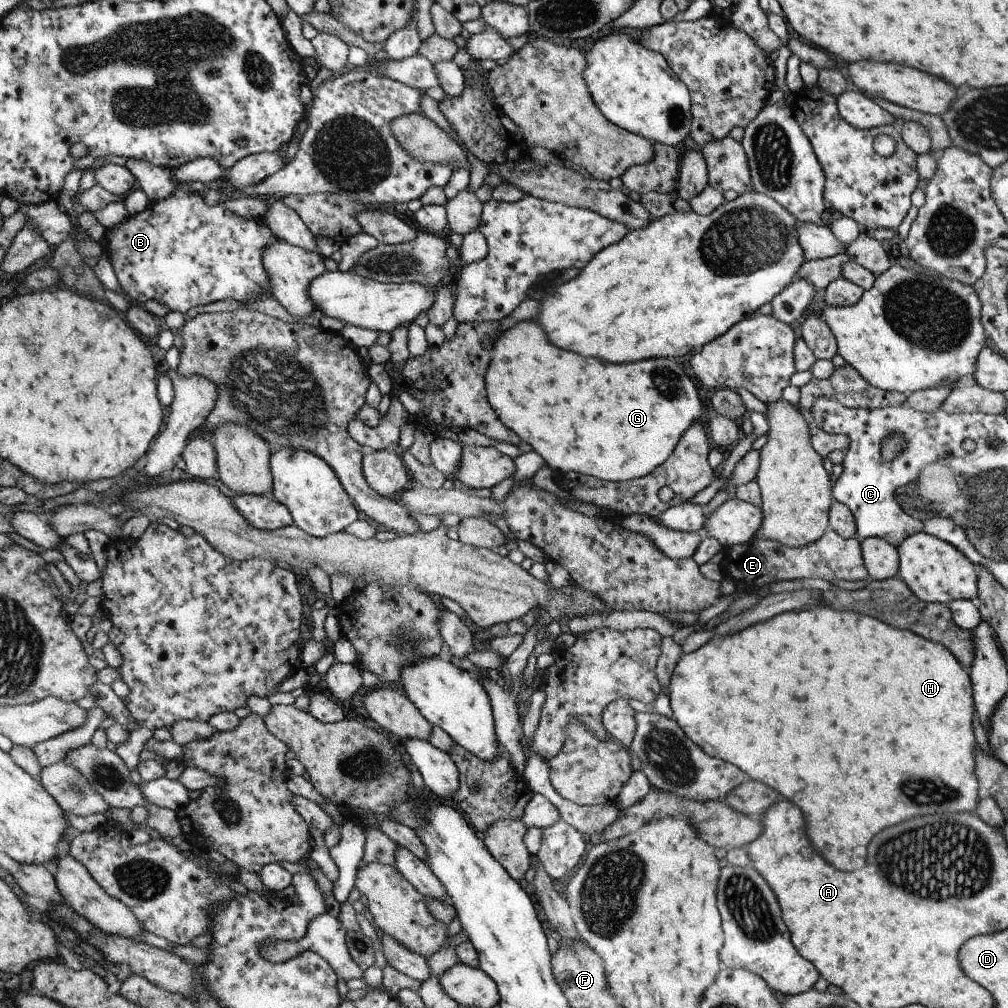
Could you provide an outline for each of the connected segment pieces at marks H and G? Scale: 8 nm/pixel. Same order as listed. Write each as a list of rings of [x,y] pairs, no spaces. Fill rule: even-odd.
[[[824,604],[813,608],[814,610],[780,613],[780,616],[774,616],[768,622],[750,625],[743,628],[742,632],[730,636],[716,635],[702,648],[684,653],[670,677],[667,694],[673,712],[672,718],[694,744],[708,756],[738,766],[752,781],[760,780],[780,792],[786,800],[792,800],[802,810],[803,822],[806,822],[805,834],[820,852],[820,856],[836,868],[850,872],[866,864],[868,842],[882,828],[924,814],[966,810],[975,812],[982,791],[975,775],[975,746],[978,744],[973,731],[973,688],[971,678],[962,670],[959,660],[943,644],[926,640],[908,629],[892,628],[872,616],[856,614],[854,611],[835,609]]]
[[[532,320],[520,321],[511,328],[505,330],[491,346],[492,358],[487,368],[485,376],[485,387],[487,399],[498,415],[498,418],[515,432],[522,440],[528,442],[534,451],[546,461],[547,466],[554,471],[574,472],[581,475],[592,475],[604,481],[631,481],[642,478],[660,466],[672,454],[678,444],[680,437],[687,431],[687,428],[700,418],[702,404],[698,397],[698,392],[692,380],[683,371],[678,362],[668,360],[668,358],[658,358],[658,360],[642,360],[642,362],[632,362],[632,364],[610,364],[602,362],[600,358],[584,358],[576,352],[564,352],[556,346],[552,346],[546,338],[542,340],[542,328],[540,324]]]

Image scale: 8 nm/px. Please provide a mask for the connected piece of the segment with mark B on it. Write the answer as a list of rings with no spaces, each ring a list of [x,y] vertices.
[[[176,190],[175,193],[167,199],[151,203],[140,214],[130,216],[130,218],[122,225],[116,226],[114,229],[108,230],[108,235],[103,241],[103,247],[108,249],[110,258],[112,259],[115,274],[119,280],[123,294],[130,296],[132,303],[143,305],[148,300],[155,300],[160,304],[165,304],[171,311],[178,311],[184,314],[190,308],[196,306],[206,306],[211,302],[218,302],[225,298],[234,298],[238,302],[250,302],[258,298],[264,299],[264,296],[271,296],[271,282],[268,272],[266,272],[263,264],[264,252],[267,248],[277,241],[277,237],[266,224],[260,226],[260,222],[254,219],[245,219],[223,207],[222,203],[217,206],[209,206],[199,194],[188,194],[182,190]]]

